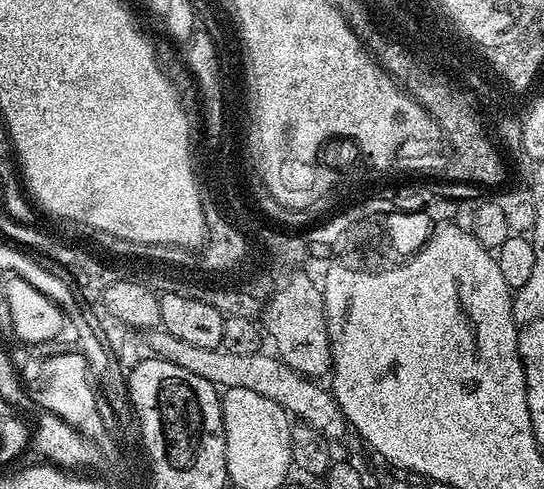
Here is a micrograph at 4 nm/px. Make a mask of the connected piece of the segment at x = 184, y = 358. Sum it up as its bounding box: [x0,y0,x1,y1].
[155,333,349,440]

